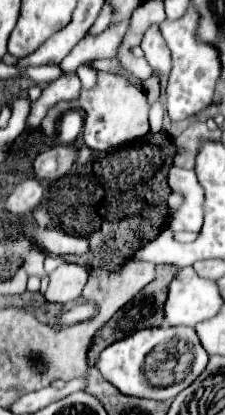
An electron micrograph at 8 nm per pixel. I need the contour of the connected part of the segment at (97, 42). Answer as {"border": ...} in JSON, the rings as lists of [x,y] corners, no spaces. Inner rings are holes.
{"border":[[[123,20],[101,34],[85,34],[83,40],[71,50],[71,54],[59,64],[63,70],[77,70],[81,62],[92,59],[115,57],[125,33],[129,30],[129,20]],[[117,32],[117,36],[115,36]]]}

